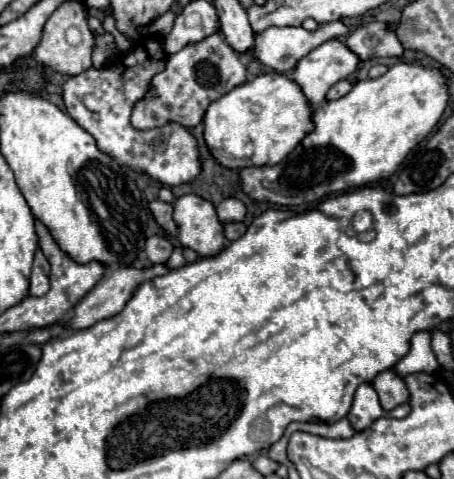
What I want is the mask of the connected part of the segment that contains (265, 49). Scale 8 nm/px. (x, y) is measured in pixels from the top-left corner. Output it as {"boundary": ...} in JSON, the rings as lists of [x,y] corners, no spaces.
{"boundary":[[[330,22],[318,26],[316,32],[306,32],[304,28],[286,26],[286,28],[268,28],[262,34],[256,34],[256,44],[252,54],[268,68],[276,72],[290,72],[296,62],[306,56],[310,50],[320,46],[326,40],[348,34],[344,22]]]}

